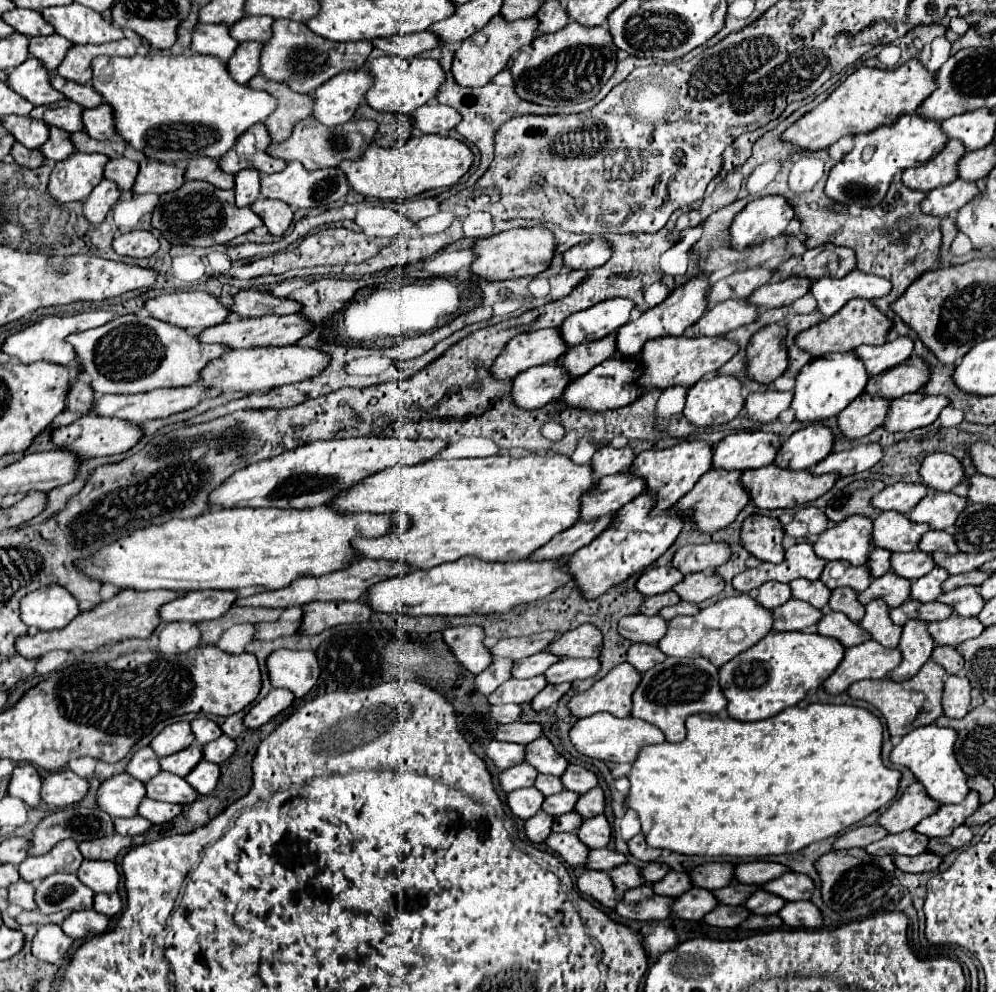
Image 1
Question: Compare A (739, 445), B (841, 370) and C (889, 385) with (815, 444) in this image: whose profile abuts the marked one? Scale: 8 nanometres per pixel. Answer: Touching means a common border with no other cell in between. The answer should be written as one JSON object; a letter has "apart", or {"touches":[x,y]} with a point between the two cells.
{"A":{"touches":[776,452]},"B":{"touches":[815,422]},"C":"apart"}

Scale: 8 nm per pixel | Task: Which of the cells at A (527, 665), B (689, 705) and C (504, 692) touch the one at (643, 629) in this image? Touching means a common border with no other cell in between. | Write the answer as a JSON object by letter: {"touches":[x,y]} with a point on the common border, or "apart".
{"A":"apart","B":"apart","C":"apart"}

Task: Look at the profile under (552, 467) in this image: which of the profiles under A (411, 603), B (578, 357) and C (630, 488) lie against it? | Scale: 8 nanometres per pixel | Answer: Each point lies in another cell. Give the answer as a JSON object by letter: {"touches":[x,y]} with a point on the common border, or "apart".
{"A":{"touches":[469,556]},"B":"apart","C":{"touches":[580,498]}}

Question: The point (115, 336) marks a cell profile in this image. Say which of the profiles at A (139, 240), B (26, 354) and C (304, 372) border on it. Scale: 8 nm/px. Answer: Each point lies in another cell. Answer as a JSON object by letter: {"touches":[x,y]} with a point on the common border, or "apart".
{"A":"apart","B":{"touches":[80,332]},"C":{"touches":[208,362]}}

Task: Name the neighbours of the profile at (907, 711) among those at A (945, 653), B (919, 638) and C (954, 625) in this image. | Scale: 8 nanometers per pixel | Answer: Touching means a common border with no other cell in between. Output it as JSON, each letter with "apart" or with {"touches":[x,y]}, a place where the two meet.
{"A":{"touches":[941,666]},"B":{"touches":[911,677]},"C":"apart"}

